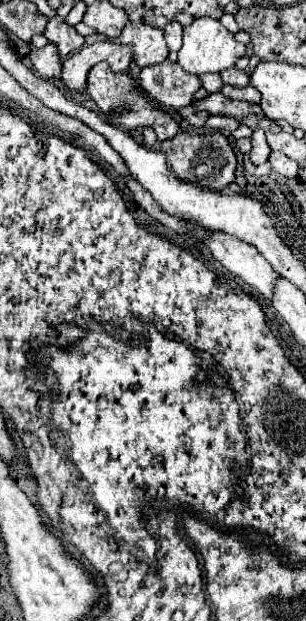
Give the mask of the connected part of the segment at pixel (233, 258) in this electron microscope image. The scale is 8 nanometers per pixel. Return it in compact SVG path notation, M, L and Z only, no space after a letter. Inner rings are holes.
M210 231L206 245L230 273L238 275L244 283L252 285L268 301L272 301L272 287L280 275L270 267L268 261L264 261L256 247L218 231Z

